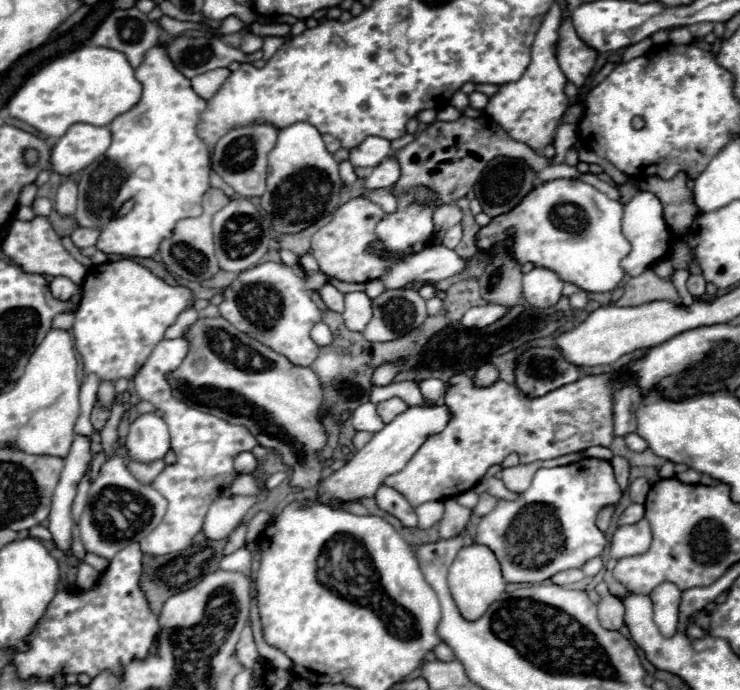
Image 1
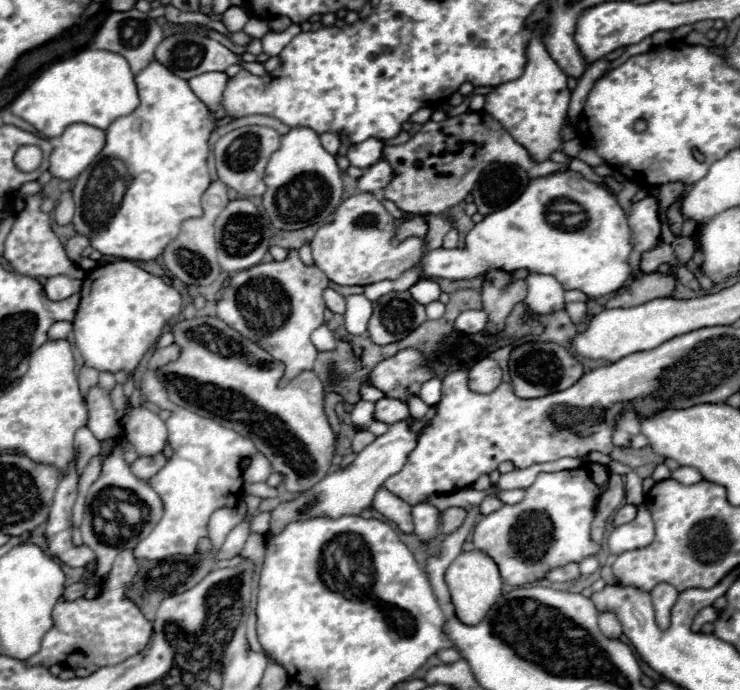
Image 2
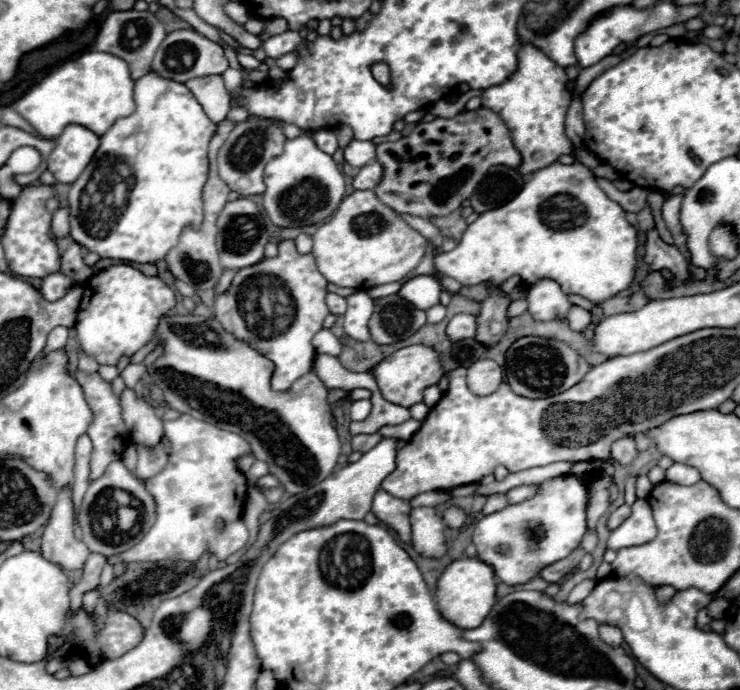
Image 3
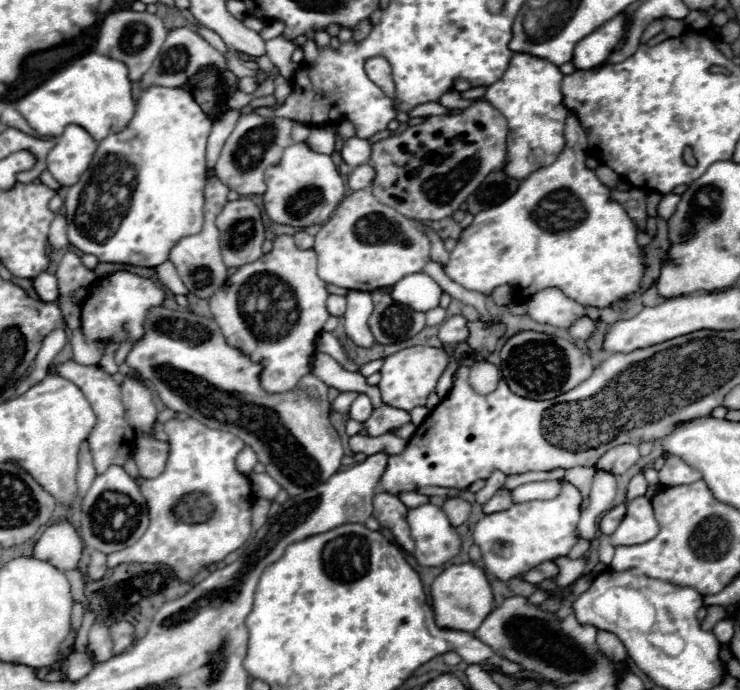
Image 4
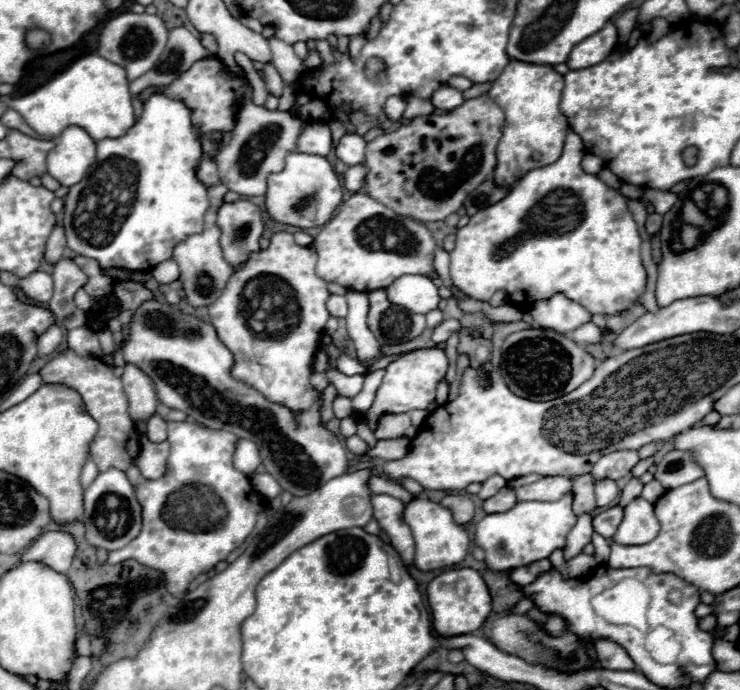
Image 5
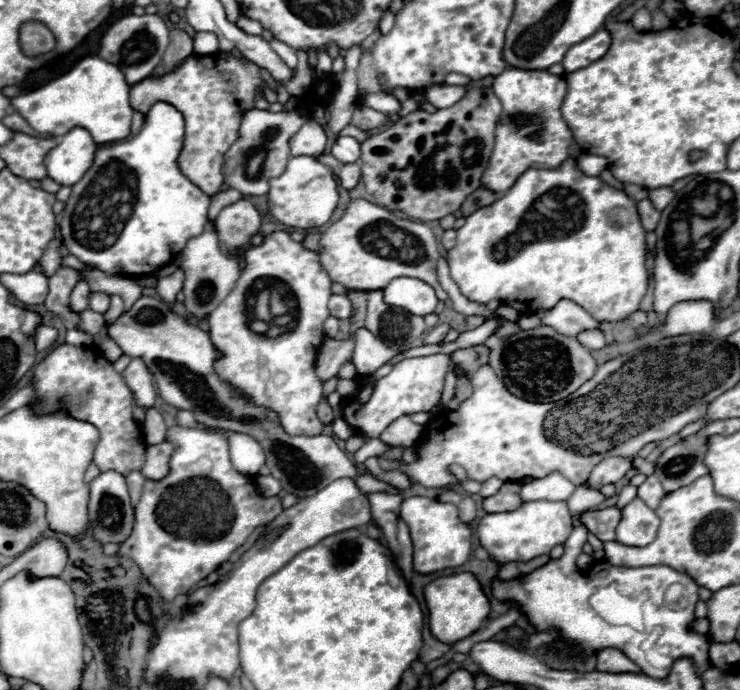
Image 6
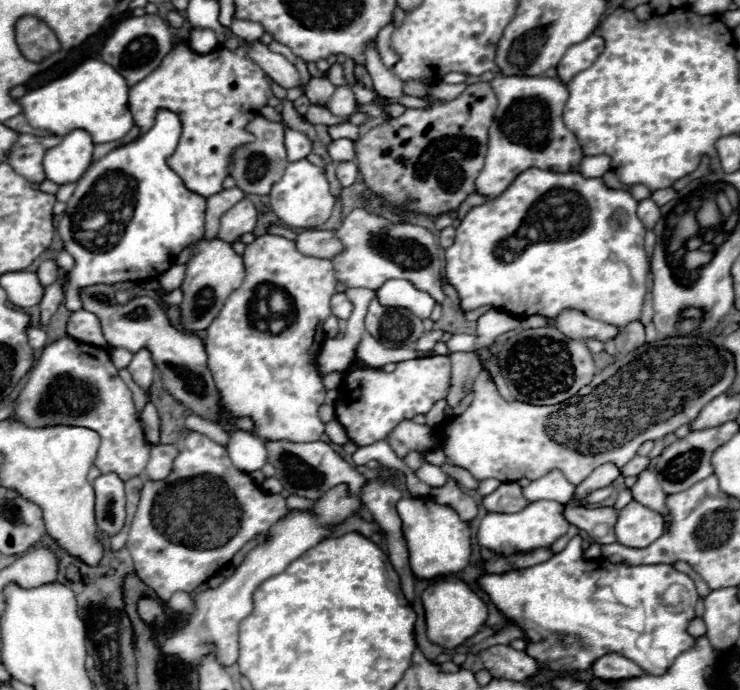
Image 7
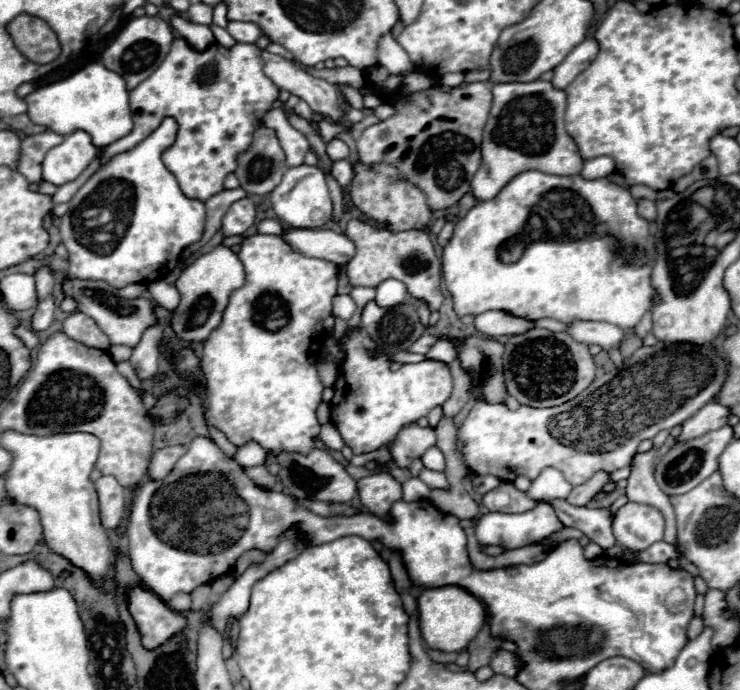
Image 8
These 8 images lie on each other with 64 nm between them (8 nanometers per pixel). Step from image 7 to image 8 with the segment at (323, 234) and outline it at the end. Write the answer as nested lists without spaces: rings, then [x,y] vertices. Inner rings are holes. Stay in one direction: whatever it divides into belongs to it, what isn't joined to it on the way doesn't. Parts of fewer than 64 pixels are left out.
[[[286,230],[284,240],[304,256],[324,258],[334,264],[344,264],[354,256],[354,244],[344,234],[336,234],[332,230]]]

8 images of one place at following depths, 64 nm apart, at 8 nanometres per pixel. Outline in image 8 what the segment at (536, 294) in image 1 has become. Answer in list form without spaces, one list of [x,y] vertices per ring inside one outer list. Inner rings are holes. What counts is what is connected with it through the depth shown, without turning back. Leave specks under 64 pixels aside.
[[[576,320],[576,324],[568,324],[566,332],[582,344],[602,346],[602,350],[610,350],[614,346],[620,346],[620,342],[624,338],[624,330],[620,330],[618,326],[608,324],[608,322]]]

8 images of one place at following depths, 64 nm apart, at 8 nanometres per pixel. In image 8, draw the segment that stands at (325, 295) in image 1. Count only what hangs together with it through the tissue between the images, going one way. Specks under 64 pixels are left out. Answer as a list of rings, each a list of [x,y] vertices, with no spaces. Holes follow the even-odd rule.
[[[336,296],[334,298],[334,308],[332,308],[334,316],[348,320],[354,314],[354,310],[356,310],[356,304],[350,296]]]

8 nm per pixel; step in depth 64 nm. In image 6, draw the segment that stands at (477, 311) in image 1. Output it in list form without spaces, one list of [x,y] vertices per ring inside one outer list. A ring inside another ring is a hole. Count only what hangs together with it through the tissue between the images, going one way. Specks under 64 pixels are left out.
[[[438,324],[436,328],[432,328],[426,336],[426,344],[442,344],[444,342],[444,336],[448,334],[450,330],[450,324]]]

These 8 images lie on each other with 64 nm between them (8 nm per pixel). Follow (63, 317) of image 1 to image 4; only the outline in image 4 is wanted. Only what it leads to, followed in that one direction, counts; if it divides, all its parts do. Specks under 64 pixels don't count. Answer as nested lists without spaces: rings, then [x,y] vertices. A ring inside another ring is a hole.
[[[62,328],[52,330],[52,332],[44,338],[44,344],[42,344],[38,356],[36,356],[34,368],[32,368],[32,372],[19,383],[16,394],[24,394],[30,386],[34,386],[36,382],[40,382],[40,380],[46,376],[46,372],[48,372],[54,356],[64,348],[64,344],[66,344],[66,330],[62,330]]]

